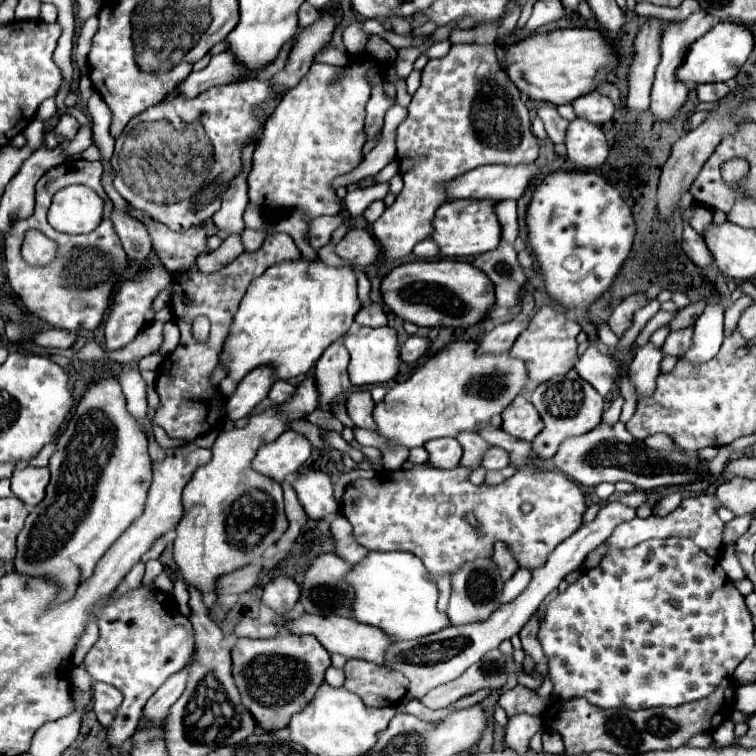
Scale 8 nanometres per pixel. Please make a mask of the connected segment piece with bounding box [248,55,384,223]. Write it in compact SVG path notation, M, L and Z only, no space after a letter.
M362 55L350 71L314 63L302 81L282 97L270 113L254 149L252 169L248 173L250 205L262 213L272 209L298 209L306 223L322 215L340 213L342 201L332 181L362 163L362 147L366 141L362 119L364 105L370 99L370 81L366 79L370 67L384 71L384 63L372 55Z

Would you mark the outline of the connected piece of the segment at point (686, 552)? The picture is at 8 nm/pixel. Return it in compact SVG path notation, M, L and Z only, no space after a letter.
M668 537L668 539L650 539L642 541L636 547L624 549L624 551L612 551L608 553L598 567L586 569L582 577L572 583L564 593L560 593L556 599L548 603L544 623L540 625L538 639L542 643L544 655L548 659L548 673L554 683L554 697L558 699L572 699L572 697L584 697L596 707L620 707L620 701L626 709L648 709L648 707L678 707L684 703L692 703L698 699L706 699L724 677L730 677L738 663L746 659L746 655L754 647L754 625L752 625L752 615L746 611L744 597L740 591L734 587L730 579L726 579L726 573L722 571L720 563L712 557L708 557L700 547L696 547L690 539L680 539L680 537Z

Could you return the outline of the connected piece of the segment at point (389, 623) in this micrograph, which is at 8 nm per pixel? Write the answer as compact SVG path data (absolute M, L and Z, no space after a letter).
M370 551L362 561L350 567L346 583L354 587L354 603L350 605L352 619L382 629L392 641L418 639L448 625L448 617L436 609L436 583L428 577L422 561L412 553Z

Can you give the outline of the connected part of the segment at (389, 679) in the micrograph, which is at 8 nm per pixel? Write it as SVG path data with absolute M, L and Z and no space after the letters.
M364 659L346 661L344 673L344 687L360 695L368 707L394 707L408 691L408 679L402 673L390 671Z

